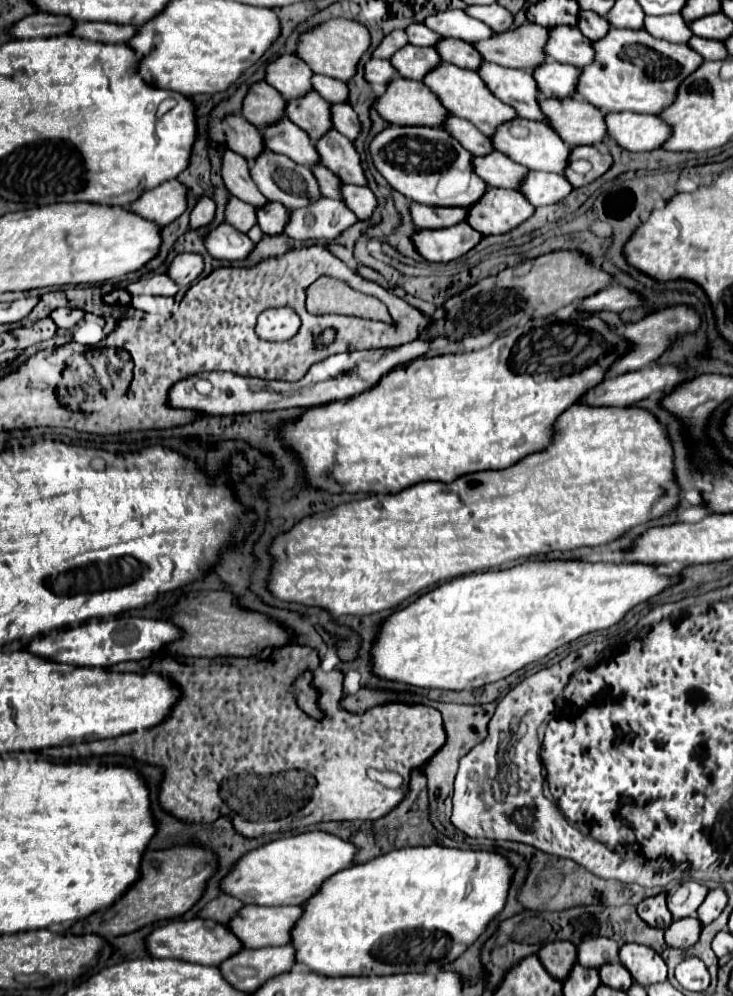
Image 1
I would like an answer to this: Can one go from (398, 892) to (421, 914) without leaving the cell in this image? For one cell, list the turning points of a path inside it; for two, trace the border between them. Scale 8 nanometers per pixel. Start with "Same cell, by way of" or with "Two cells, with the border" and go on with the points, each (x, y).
Same cell, by way of (419, 913)

